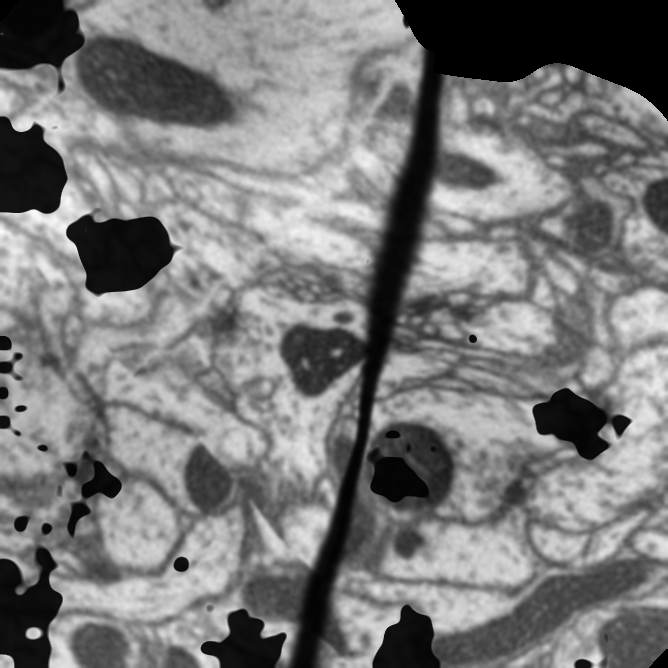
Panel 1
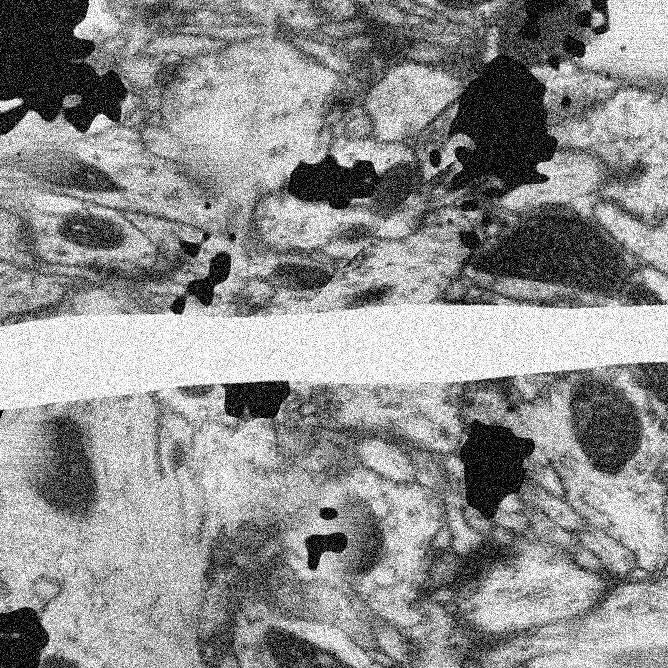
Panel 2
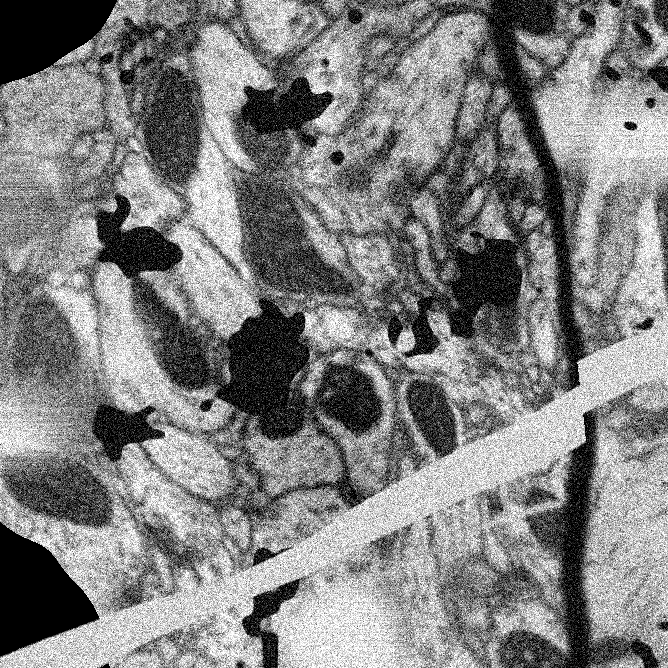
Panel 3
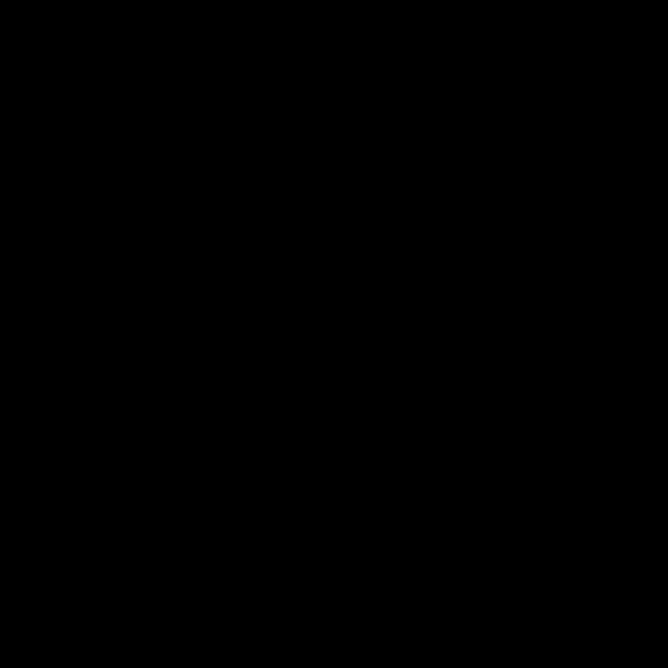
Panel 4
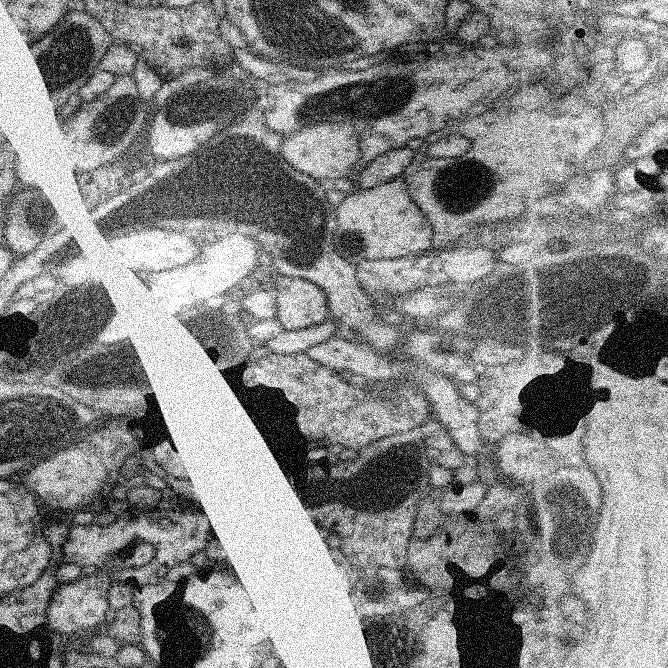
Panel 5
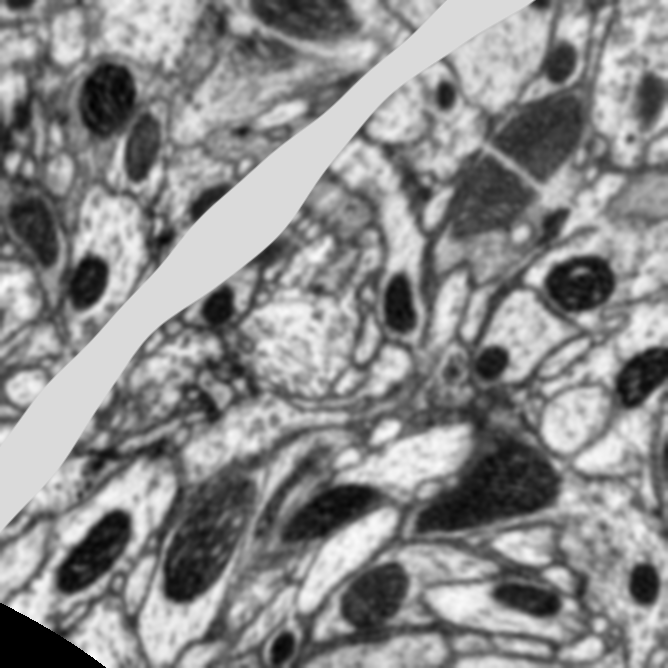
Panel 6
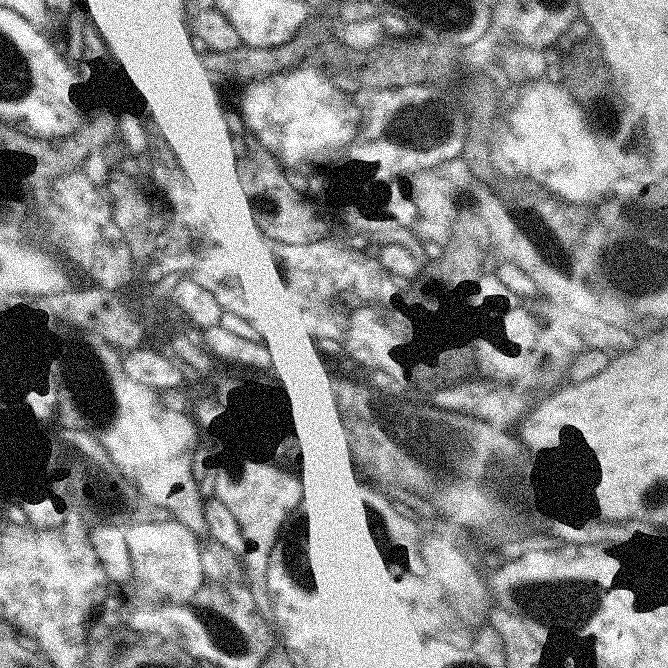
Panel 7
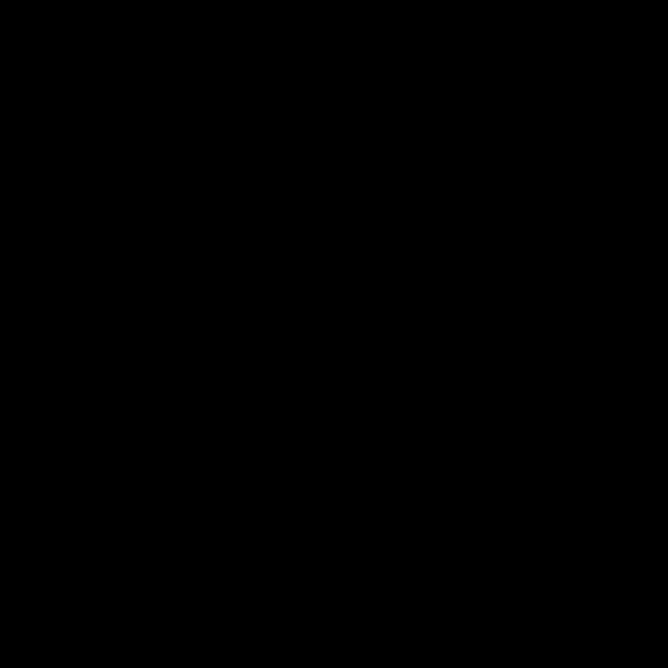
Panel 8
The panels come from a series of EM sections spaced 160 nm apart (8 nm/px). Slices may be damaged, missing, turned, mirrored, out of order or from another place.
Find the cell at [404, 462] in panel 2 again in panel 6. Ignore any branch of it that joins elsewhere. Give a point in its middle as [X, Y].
[282, 113]

